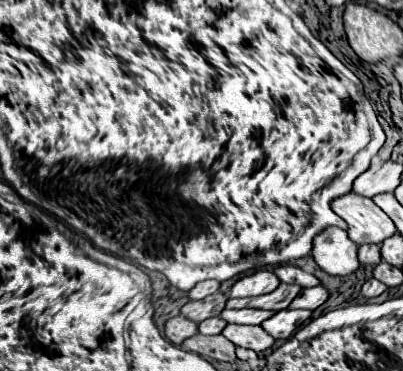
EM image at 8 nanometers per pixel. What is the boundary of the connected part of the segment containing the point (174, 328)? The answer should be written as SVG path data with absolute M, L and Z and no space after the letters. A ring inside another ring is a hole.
M174 316L166 322L166 338L172 342L172 344L182 344L186 338L194 336L198 332L198 324L184 318L184 316Z

